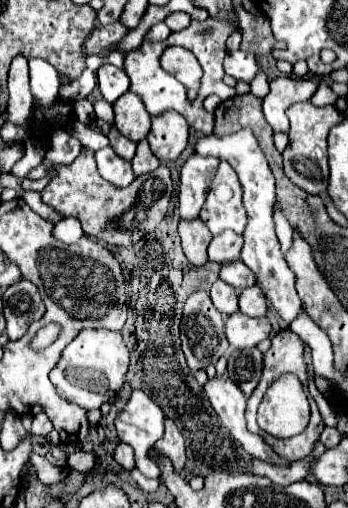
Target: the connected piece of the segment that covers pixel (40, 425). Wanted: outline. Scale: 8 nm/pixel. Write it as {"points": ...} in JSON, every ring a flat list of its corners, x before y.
{"points":[[44,412,33,416,31,432,34,435,46,436,53,430,53,425]]}

